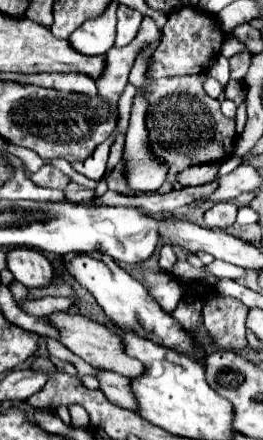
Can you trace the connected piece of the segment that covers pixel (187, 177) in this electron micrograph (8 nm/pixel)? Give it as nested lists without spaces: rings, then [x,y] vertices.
[[[193,165],[177,175],[177,183],[181,183],[183,187],[205,185],[217,179],[217,171],[219,171],[217,165]]]

